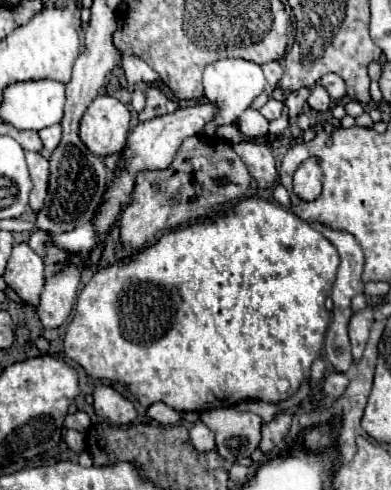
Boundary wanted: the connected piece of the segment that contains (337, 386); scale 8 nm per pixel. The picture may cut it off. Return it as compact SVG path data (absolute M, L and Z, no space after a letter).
M332 371L332 373L328 373L326 379L324 379L324 393L332 395L332 397L340 397L340 395L344 393L346 385L348 385L348 377L346 377L346 373Z

